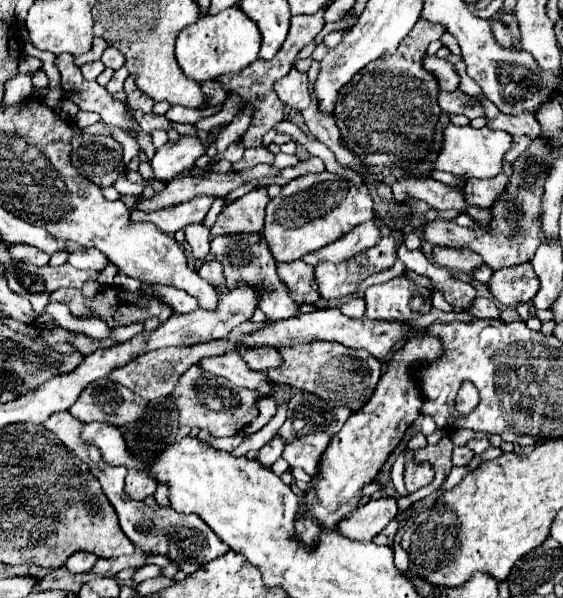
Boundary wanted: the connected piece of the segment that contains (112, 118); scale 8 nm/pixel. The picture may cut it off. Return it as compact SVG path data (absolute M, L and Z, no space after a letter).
M63 53L63 55L57 57L55 63L57 63L59 71L61 71L61 87L63 87L65 97L71 99L81 111L95 111L95 113L99 113L99 115L101 115L101 121L105 121L107 125L119 127L119 129L123 129L123 131L133 131L133 133L137 135L139 149L141 149L141 151L147 155L147 159L151 161L151 157L155 155L155 147L153 147L153 143L151 143L151 137L141 131L141 127L137 125L137 121L131 121L131 117L129 117L125 105L119 103L119 101L115 101L115 99L111 97L111 93L107 93L105 87L101 87L97 81L87 81L87 79L81 75L81 71L79 71L79 67L75 65L75 61L73 61L71 55Z

